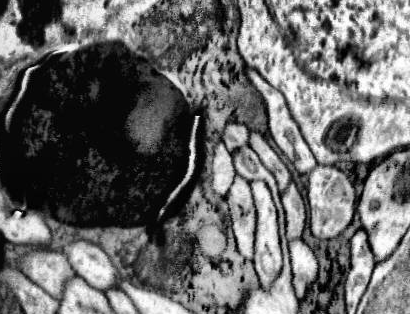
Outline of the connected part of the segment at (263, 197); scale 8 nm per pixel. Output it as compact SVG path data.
M264 181L250 183L254 205L256 205L256 243L254 243L254 267L262 285L270 281L282 269L282 251L276 223L276 207L270 197L270 189Z

